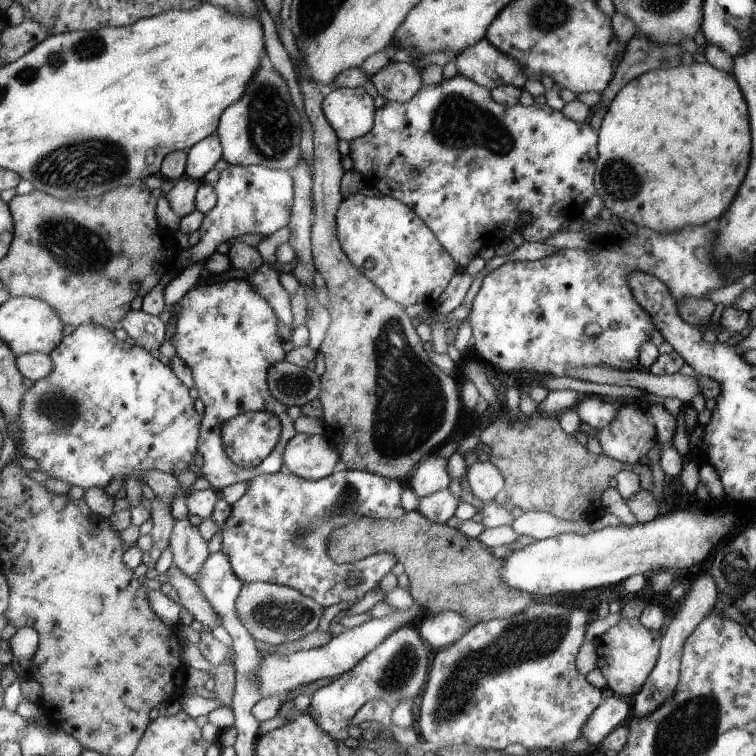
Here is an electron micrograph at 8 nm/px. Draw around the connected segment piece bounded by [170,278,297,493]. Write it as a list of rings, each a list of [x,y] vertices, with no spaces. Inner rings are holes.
[[[243,278],[218,279],[216,282],[195,286],[171,308],[174,310],[172,316],[175,319],[176,331],[170,340],[174,345],[176,355],[180,356],[192,371],[194,390],[205,404],[199,438],[200,454],[204,459],[201,467],[202,476],[220,493],[230,484],[243,480],[250,481],[261,474],[277,473],[282,468],[284,447],[297,432],[294,428],[295,422],[288,415],[288,407],[272,396],[267,379],[268,368],[284,360],[282,340],[278,338],[278,328],[276,328],[278,320],[276,320],[274,307],[255,289],[253,283]],[[248,411],[268,411],[275,414],[282,422],[278,444],[258,466],[251,469],[232,462],[232,459],[227,456],[227,451],[224,450],[222,439],[223,426],[237,414]]]

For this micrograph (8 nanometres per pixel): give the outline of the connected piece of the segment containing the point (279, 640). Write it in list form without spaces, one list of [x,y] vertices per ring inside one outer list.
[[[256,581],[243,583],[235,600],[235,609],[242,624],[257,641],[279,645],[297,641],[316,631],[325,607],[304,596],[298,589]]]

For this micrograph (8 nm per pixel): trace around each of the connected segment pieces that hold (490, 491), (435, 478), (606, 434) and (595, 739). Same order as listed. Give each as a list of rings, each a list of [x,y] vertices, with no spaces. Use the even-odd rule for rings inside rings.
[[[476,461],[467,472],[473,494],[480,500],[494,500],[500,490],[505,489],[505,478],[492,461]]]
[[[438,452],[427,454],[410,479],[410,486],[420,498],[440,489],[449,488],[451,478],[447,469],[448,459],[438,456]]]
[[[637,402],[619,406],[610,424],[604,428],[597,429],[583,422],[578,432],[583,432],[588,437],[594,436],[602,447],[604,455],[629,464],[642,463],[650,448],[658,442],[657,428],[649,421],[645,408]]]
[[[608,693],[602,704],[587,718],[580,737],[585,738],[591,748],[595,744],[601,744],[612,730],[628,718],[628,712],[630,704],[626,699]]]

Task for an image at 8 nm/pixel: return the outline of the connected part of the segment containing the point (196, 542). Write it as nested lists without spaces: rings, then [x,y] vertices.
[[[188,519],[177,520],[169,546],[173,554],[173,566],[198,583],[201,567],[211,555],[208,541],[202,537],[198,527]]]

